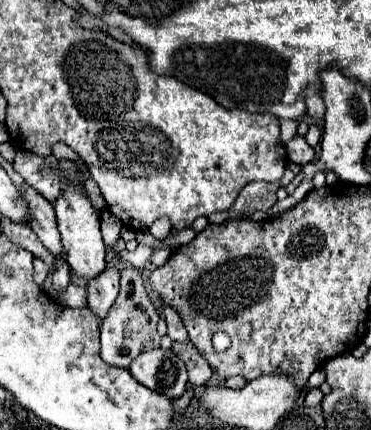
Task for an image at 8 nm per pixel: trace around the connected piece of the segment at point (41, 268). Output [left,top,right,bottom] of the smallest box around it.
[33,258,49,286]

